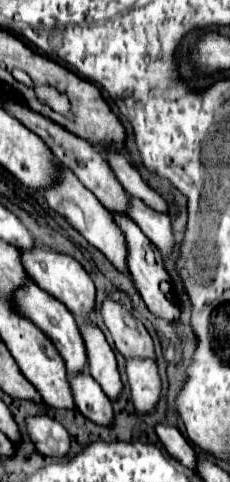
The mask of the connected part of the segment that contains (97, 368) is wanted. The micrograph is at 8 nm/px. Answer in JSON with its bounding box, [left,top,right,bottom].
[78,320,124,400]

